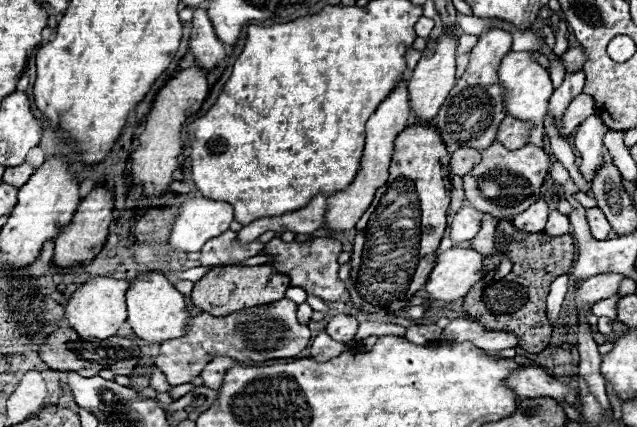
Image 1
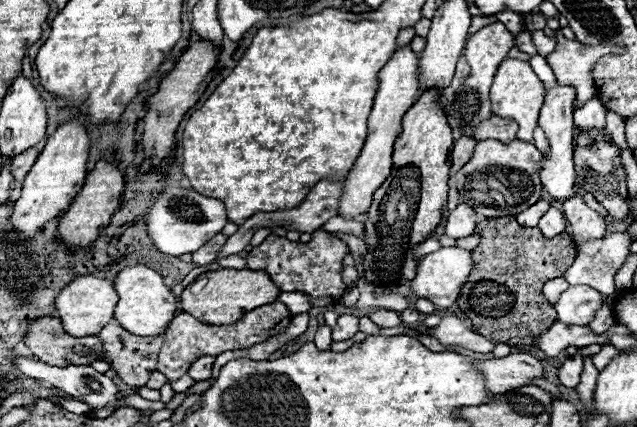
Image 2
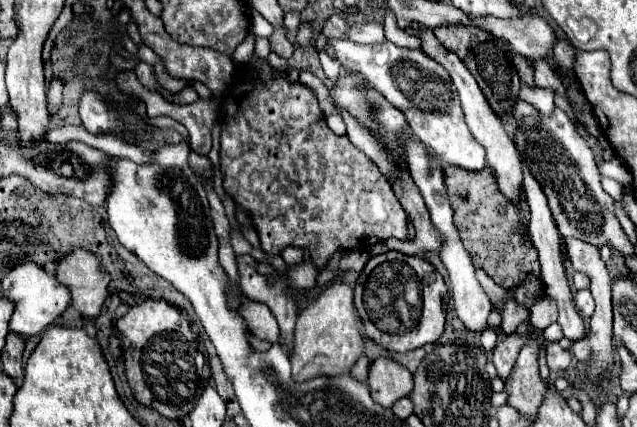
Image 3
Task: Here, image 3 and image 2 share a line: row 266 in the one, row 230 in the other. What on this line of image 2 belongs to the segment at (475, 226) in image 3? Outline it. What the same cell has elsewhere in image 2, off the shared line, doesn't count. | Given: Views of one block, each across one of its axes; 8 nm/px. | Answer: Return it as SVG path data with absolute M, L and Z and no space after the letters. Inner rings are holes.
M514 216L488 218L476 226L476 232L480 232L482 238L476 250L472 250L474 270L468 276L468 284L462 288L458 306L472 320L472 328L496 344L532 346L536 338L556 322L556 310L546 302L542 286L548 280L562 276L564 270L572 266L576 244L566 232L546 238L538 228L520 226ZM494 282L508 286L514 294L516 300L512 300L510 312L504 312L504 300L494 300Z

